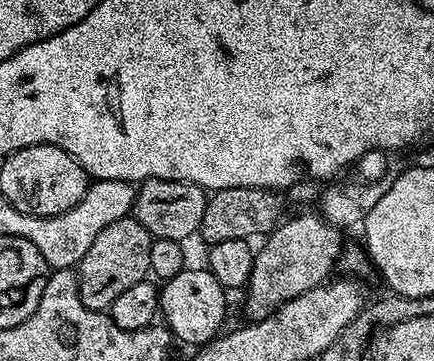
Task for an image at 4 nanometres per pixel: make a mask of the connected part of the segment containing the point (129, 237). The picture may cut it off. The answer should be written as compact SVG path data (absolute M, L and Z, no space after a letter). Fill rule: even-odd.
M133 216L110 222L108 228L104 228L100 236L92 240L92 248L88 248L81 262L77 263L78 291L82 303L89 310L109 311L116 296L132 288L132 284L143 281L150 274L148 252L151 241L149 232Z

